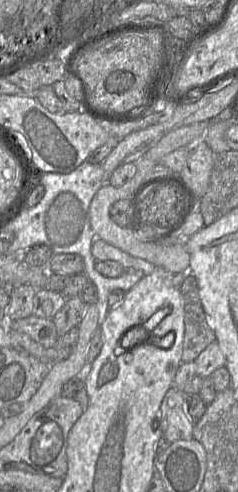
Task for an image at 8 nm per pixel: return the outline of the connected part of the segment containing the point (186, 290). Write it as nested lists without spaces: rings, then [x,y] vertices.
[[[188,272],[184,275],[179,291],[185,303],[182,363],[194,362],[208,345],[216,341],[216,338],[214,331],[207,323],[194,275]]]

